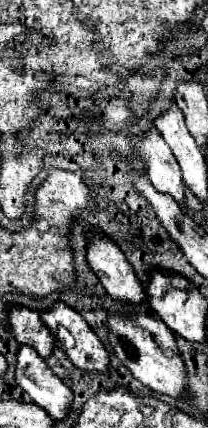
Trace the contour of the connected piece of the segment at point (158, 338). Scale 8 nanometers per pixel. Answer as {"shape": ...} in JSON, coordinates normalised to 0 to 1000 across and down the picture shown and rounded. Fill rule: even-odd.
{"shape":[[[548,734],[519,743],[519,804],[635,879],[712,907],[817,925],[875,925],[894,916],[885,846],[856,827],[827,771],[808,771],[779,748],[673,734]],[[798,818],[817,818],[817,827],[798,827]]]}

